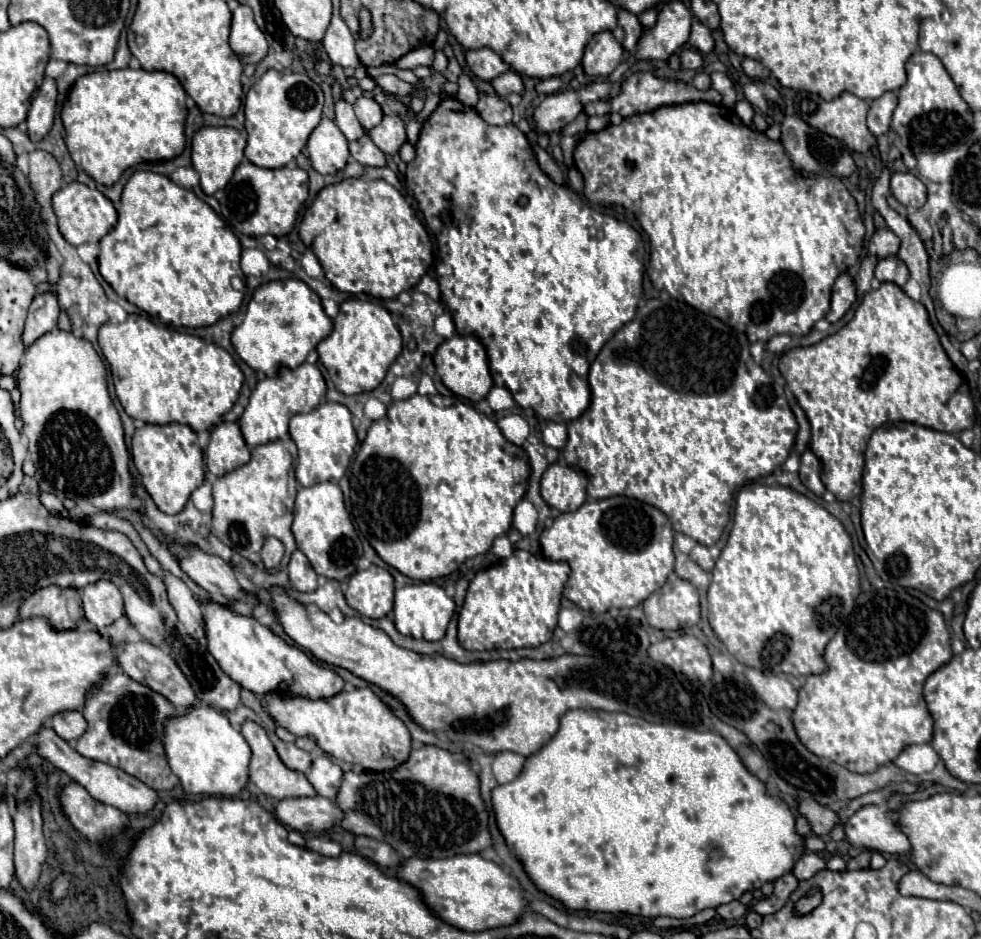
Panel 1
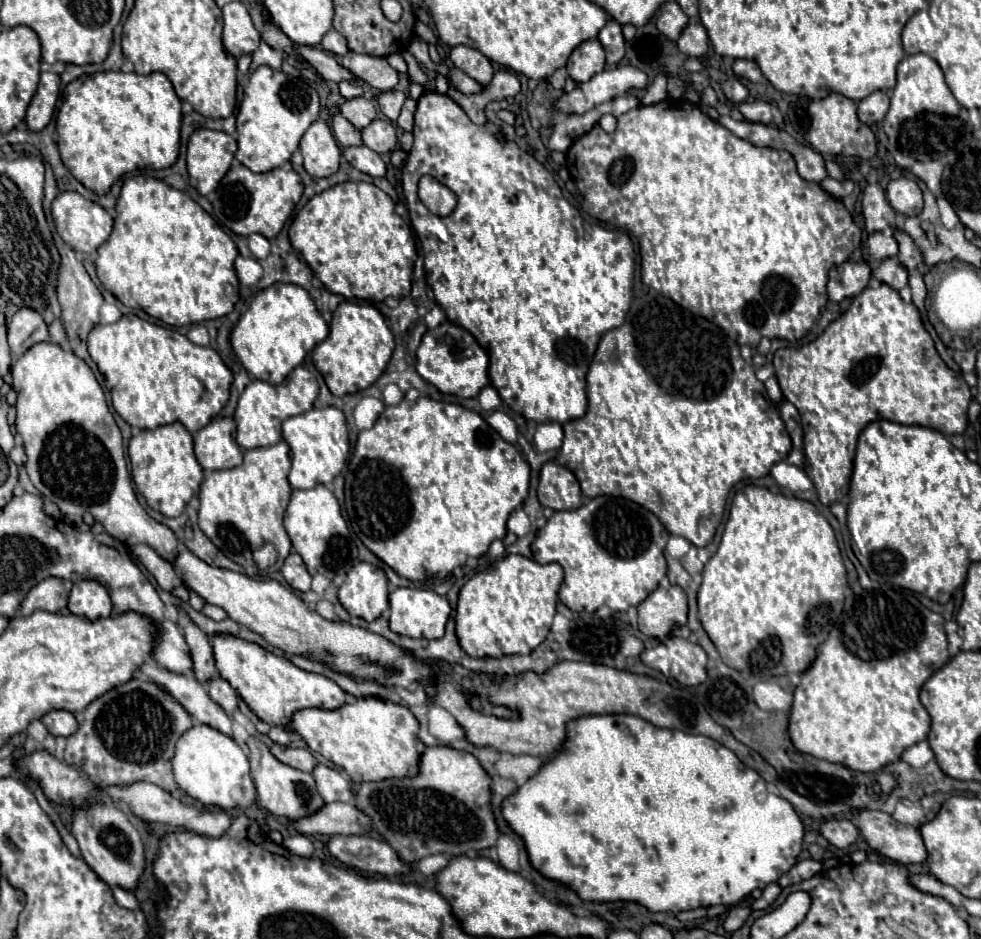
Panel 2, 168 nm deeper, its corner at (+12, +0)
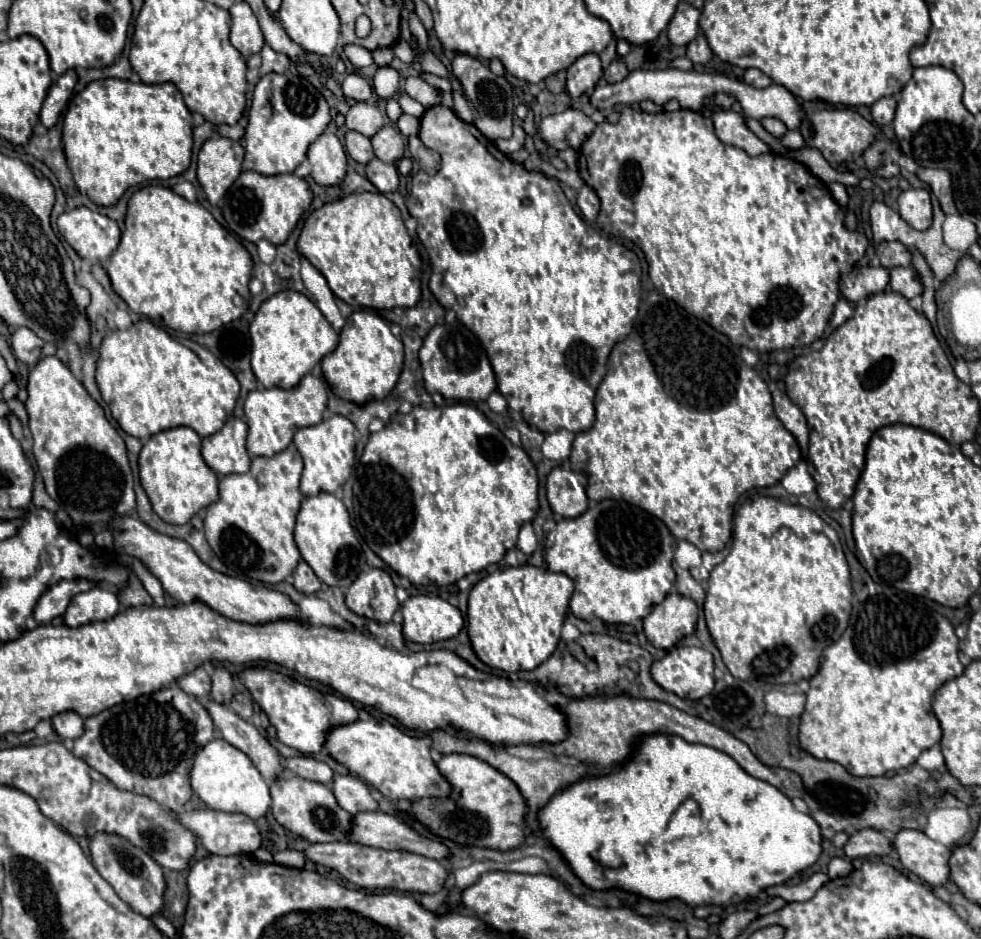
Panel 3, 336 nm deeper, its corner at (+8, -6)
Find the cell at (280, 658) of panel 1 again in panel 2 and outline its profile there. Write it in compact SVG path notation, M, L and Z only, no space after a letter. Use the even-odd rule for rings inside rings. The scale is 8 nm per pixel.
M216 635L212 637L216 669L222 679L232 683L244 703L266 723L280 725L290 729L292 717L300 709L318 707L318 709L338 709L346 703L346 693L328 677L318 673L308 673L290 663L284 657L276 657L268 653L256 643L248 643L244 639L232 635Z

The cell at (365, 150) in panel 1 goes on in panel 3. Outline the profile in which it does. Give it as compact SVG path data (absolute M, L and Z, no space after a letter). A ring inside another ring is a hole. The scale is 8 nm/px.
M372 159L366 165L366 179L370 179L380 193L390 193L398 189L398 169L394 163L384 163L380 159Z

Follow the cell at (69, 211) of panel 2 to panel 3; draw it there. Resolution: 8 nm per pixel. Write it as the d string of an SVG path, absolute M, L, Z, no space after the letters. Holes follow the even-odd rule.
M76 207L72 211L64 211L58 217L58 231L82 259L90 259L92 263L102 263L104 259L108 259L120 243L118 223L106 215L100 215L98 211L90 211L88 207Z

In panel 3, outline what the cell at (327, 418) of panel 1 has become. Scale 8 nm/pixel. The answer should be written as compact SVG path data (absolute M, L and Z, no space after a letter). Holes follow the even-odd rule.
M332 415L312 427L300 427L294 433L294 445L304 459L304 471L300 479L300 491L304 495L316 495L322 491L334 493L350 475L354 465L354 439L356 427L344 415Z

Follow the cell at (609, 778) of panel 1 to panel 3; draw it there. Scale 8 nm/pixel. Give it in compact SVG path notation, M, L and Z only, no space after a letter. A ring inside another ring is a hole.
M652 733L648 737L640 737L640 741L636 745L636 753L632 753L632 761L628 761L628 765L620 765L618 771L600 775L600 777L586 777L586 779L580 779L580 781L564 787L560 793L556 793L556 797L552 797L552 801L548 801L548 805L544 805L544 809L540 809L538 823L542 827L542 833L548 841L548 845L554 847L562 855L562 859L568 863L572 873L586 887L590 887L594 891L622 889L622 891L630 891L630 893L642 895L652 901L680 899L690 907L700 907L700 905L728 907L728 905L742 903L748 897L756 897L766 887L786 883L796 873L800 873L806 867L810 867L812 863L816 863L822 853L820 827L816 825L816 821L810 815L800 813L784 793L780 793L770 783L744 773L744 769L740 769L740 765L732 757L728 757L726 753L720 753L718 749L712 749L708 745L692 745L692 743L684 741L682 737L662 735L662 733Z

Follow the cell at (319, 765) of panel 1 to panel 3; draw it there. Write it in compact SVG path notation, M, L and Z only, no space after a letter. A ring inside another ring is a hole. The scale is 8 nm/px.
M334 775L330 789L342 809L348 813L358 813L358 811L376 811L378 803L372 799L368 785L360 781L358 777L352 775Z

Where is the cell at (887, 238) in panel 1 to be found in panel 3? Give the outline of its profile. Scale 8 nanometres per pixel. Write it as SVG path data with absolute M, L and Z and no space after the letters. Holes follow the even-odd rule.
M882 241L878 247L876 247L876 257L880 259L882 267L890 269L890 267L896 267L896 265L902 265L902 267L908 267L910 265L910 253L908 249L900 243L900 241Z

